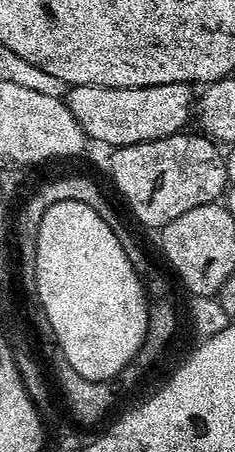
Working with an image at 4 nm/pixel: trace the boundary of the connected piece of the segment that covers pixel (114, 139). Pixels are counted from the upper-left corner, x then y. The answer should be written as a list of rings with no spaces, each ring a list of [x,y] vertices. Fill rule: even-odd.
[[[189,83],[148,87],[77,85],[68,90],[65,102],[88,140],[108,143],[111,149],[178,135],[193,119],[193,87]]]

